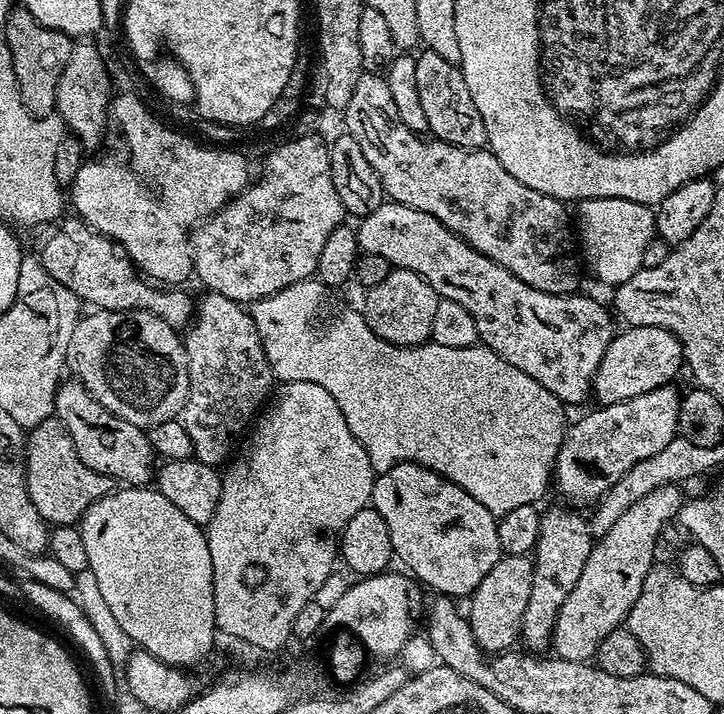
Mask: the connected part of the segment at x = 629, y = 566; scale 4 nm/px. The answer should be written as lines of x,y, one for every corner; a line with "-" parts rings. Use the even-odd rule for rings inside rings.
669,483
650,490
593,543
590,558
586,558
586,567
582,569
582,578
578,578
574,590
570,590
570,598
566,598
552,631
550,648
556,651
553,653
559,659
591,661
602,638
627,621
628,611
642,594
644,579
653,571
656,539
671,520
673,523
677,519
682,507
678,488
675,483

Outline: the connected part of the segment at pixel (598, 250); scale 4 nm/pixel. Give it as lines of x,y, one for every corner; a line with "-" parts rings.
617,196
586,199
577,203
576,230
580,237
582,260
594,279
615,288
629,281
643,267
646,246
655,237
655,213
646,204

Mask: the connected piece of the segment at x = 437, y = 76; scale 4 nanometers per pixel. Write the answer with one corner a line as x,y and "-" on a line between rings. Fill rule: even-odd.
427,50
421,53
416,56
414,70
418,81
418,102
422,102
422,110
426,113
428,132
435,139
459,148
484,148
488,143
486,126
482,114
478,114
478,106
474,106
474,98
470,98
470,86
466,86
460,65
446,62
446,58

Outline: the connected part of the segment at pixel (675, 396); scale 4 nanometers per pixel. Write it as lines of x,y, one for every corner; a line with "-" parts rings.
664,384
646,394
638,394
638,398
593,407
594,410
589,416
582,417
573,428
571,425
565,431
554,465
554,492
556,488
557,494
564,499
561,501
568,506
595,505
632,466
638,465
638,462
642,462
643,459
651,458
660,450
665,449
678,435
681,395
681,389
676,389
676,386
672,384

